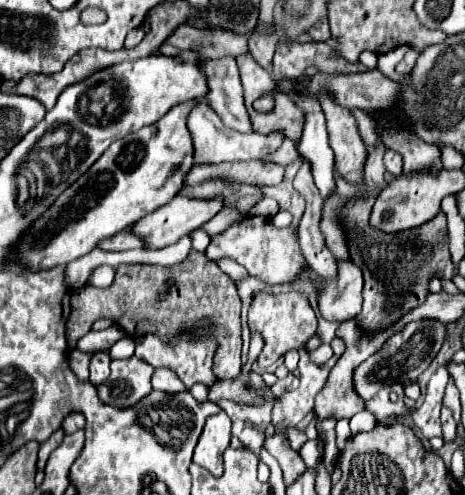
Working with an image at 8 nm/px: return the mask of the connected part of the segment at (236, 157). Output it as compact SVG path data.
M204 99L200 101L188 115L188 129L194 143L194 161L198 163L224 163L224 161L246 161L246 159L264 159L272 151L276 151L286 135L282 131L272 131L270 135L256 135L256 133L238 133L232 129L226 129L222 119L218 119L218 113L210 107L210 103Z

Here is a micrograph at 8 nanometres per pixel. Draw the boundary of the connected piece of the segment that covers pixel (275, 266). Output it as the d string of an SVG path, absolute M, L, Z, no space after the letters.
M246 217L234 223L228 231L212 237L212 243L206 249L208 259L218 261L222 257L236 259L250 275L264 279L266 283L286 283L296 279L304 265L304 257L298 249L298 237L292 227L276 229L266 217Z

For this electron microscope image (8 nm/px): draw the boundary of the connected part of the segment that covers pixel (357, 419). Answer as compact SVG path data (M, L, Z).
M360 411L358 415L354 415L350 419L350 429L352 433L358 433L358 431L372 431L374 425L378 425L376 417L370 413L370 411Z

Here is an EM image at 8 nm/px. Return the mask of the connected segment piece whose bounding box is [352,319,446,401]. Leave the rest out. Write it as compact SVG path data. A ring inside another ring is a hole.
M422 319L422 321L414 321L408 323L402 331L394 333L384 347L380 347L374 355L370 355L370 359L366 359L362 365L358 365L354 369L354 391L364 399L372 399L378 389L394 383L394 381L402 381L402 383L412 383L416 381L416 377L430 365L430 361L436 357L436 353L440 351L442 343L446 339L446 325L444 323L434 323L432 319Z

